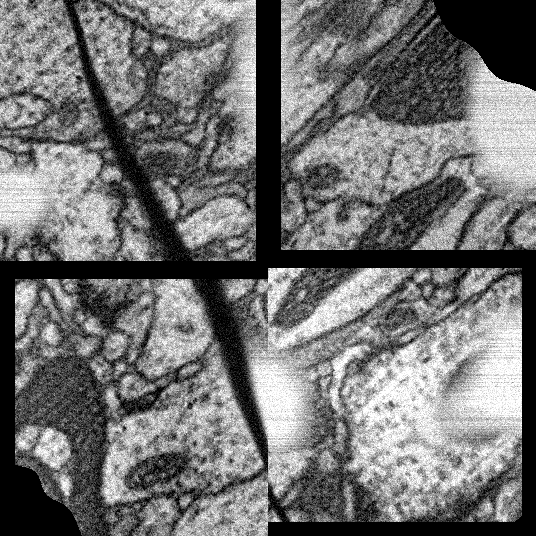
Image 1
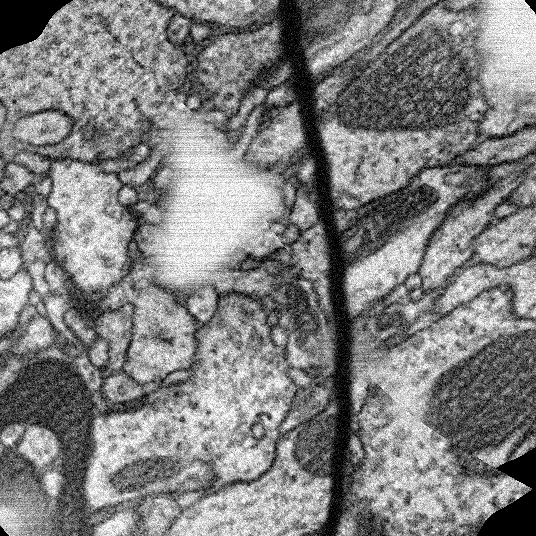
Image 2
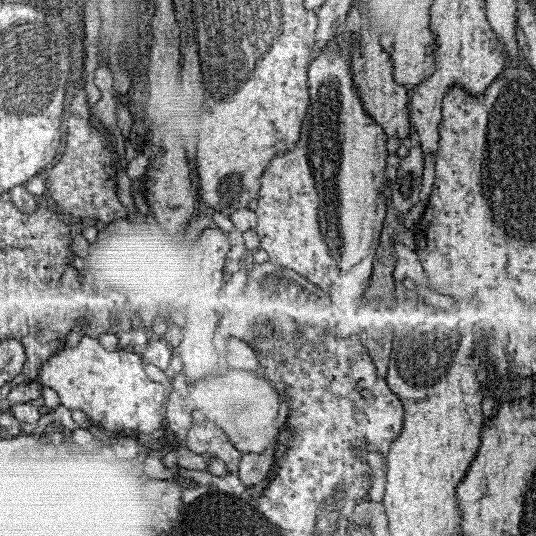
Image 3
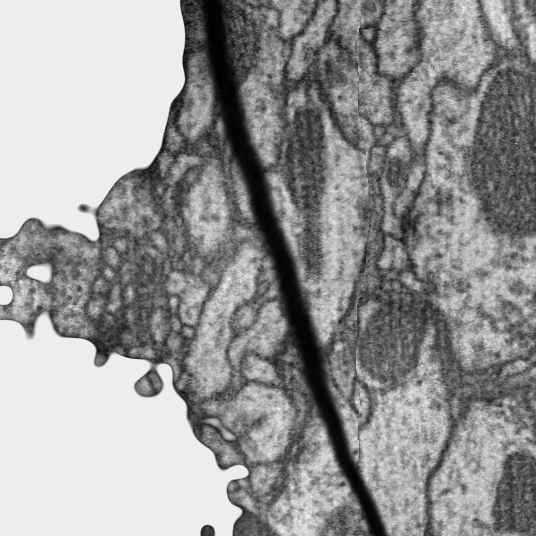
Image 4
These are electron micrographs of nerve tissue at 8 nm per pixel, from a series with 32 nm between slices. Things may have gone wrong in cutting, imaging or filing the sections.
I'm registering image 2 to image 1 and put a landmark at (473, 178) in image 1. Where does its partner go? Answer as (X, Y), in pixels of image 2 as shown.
(445, 188)

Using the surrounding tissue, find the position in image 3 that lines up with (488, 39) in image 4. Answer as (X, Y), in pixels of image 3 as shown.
(494, 52)

